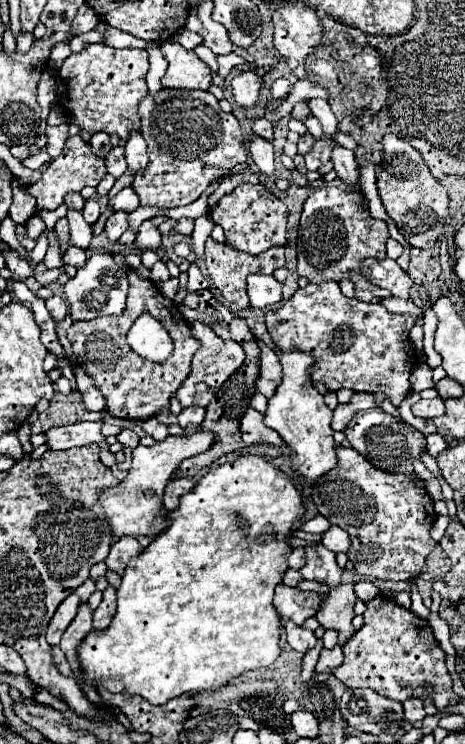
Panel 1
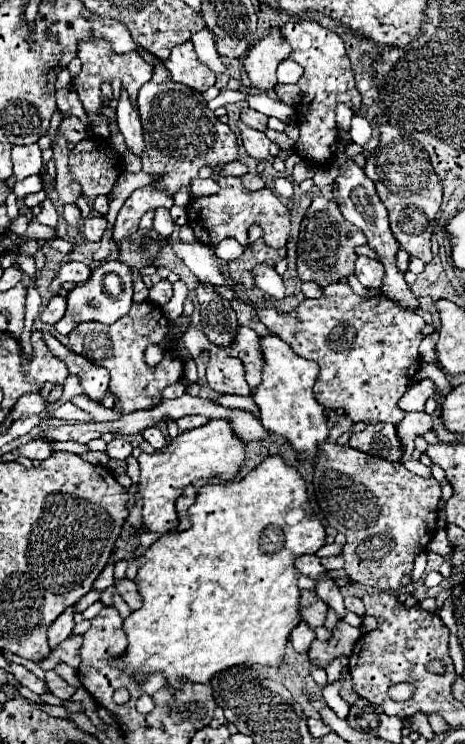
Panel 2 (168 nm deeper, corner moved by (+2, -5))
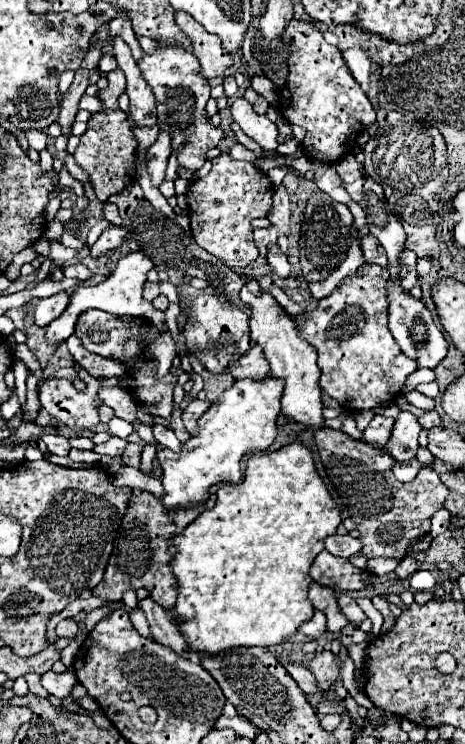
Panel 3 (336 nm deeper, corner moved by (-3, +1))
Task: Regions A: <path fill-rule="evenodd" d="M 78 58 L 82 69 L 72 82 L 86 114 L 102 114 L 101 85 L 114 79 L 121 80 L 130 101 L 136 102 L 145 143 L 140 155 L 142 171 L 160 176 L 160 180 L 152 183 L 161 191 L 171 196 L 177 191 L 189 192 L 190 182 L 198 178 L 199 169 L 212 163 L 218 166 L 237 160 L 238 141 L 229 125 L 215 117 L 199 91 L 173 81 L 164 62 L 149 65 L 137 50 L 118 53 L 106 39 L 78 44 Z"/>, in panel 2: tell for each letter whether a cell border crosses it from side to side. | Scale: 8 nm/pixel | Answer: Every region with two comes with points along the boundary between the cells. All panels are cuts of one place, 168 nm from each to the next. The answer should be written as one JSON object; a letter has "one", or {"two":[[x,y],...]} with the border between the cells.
{"A":{"two":[[154,65],[150,78],[137,91],[136,101]]}}

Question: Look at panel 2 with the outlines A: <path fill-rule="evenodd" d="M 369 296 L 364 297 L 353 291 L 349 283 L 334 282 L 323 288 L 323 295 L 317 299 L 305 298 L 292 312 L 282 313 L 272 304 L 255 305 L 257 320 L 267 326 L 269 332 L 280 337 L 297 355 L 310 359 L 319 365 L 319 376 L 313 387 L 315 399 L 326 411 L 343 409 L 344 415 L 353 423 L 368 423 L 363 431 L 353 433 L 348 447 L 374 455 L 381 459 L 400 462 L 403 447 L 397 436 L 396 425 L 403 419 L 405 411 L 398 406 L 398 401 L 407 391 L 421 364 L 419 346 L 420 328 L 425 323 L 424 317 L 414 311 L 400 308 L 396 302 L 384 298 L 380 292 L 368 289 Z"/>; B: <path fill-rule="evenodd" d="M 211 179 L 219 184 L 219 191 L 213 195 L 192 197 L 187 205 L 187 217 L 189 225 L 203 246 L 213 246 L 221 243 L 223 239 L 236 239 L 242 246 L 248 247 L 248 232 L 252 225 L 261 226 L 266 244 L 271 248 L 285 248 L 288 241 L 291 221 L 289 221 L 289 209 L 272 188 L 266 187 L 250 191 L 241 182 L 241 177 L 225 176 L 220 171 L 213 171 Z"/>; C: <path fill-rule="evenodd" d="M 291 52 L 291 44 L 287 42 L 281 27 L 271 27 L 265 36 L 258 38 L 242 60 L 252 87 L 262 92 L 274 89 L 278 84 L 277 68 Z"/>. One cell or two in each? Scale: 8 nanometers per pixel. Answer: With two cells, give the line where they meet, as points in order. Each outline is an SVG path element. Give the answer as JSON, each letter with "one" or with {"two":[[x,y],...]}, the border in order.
{"A":{"two":[[368,423],[386,421],[395,425]]},"B":"one","C":"one"}

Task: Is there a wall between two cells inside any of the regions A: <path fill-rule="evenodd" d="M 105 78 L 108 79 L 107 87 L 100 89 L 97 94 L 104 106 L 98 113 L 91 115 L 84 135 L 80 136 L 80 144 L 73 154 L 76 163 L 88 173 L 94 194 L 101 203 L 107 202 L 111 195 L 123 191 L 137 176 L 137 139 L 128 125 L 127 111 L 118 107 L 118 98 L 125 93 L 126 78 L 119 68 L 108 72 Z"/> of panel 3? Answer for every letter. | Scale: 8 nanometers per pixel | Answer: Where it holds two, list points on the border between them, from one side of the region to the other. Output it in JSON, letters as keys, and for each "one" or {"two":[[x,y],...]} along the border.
{"A":"one"}

